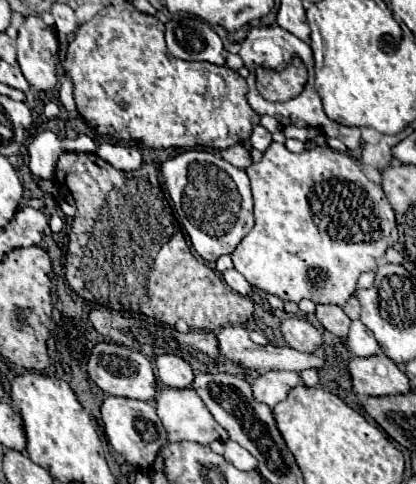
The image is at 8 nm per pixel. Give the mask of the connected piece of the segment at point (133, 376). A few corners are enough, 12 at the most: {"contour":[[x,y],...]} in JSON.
{"contour":[[100,341],[88,377],[108,395],[148,401],[156,379],[146,355]]}

